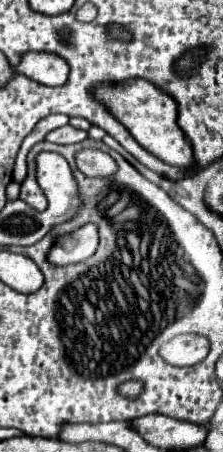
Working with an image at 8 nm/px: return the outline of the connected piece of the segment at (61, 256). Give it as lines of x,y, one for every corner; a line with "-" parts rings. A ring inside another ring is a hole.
84,225
74,233
58,237
54,247
50,249
50,261
54,265
70,265
78,261
86,261
98,249
98,227

